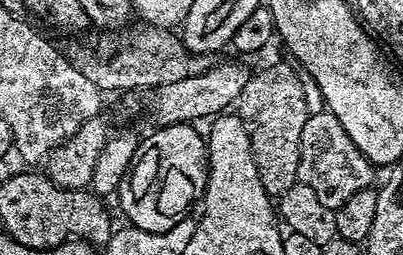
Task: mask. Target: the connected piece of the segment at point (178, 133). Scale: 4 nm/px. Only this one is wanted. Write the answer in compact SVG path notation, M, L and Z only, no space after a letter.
M190 124L181 126L163 126L155 129L155 134L143 137L138 144L138 151L130 165L130 171L124 176L120 188L116 191L116 199L126 213L125 220L131 227L143 229L148 233L164 233L173 228L178 221L187 217L190 205L197 203L206 189L208 173L208 142L205 137L197 134Z

